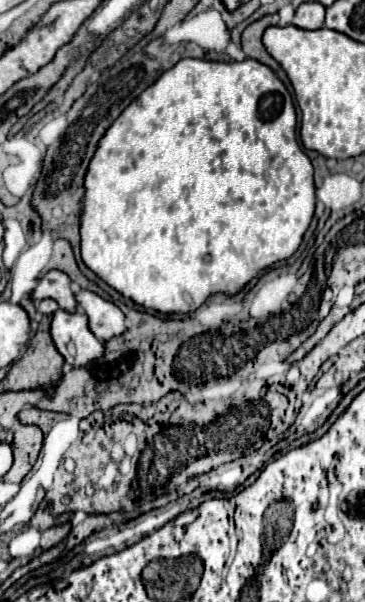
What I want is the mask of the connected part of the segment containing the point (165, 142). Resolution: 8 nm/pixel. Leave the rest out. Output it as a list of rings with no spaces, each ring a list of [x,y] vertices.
[[[183,58],[179,60],[173,68],[169,68],[153,86],[149,86],[137,100],[133,100],[133,104],[129,104],[129,108],[125,108],[125,112],[111,124],[111,128],[107,130],[105,134],[105,140],[101,140],[91,164],[89,164],[89,172],[87,172],[87,178],[85,178],[85,198],[83,198],[83,218],[81,218],[81,256],[83,256],[83,262],[101,278],[105,280],[111,288],[115,288],[119,294],[123,294],[125,298],[131,298],[135,304],[147,308],[147,310],[155,310],[159,314],[189,314],[189,312],[195,312],[205,300],[209,300],[213,294],[227,294],[227,296],[233,296],[237,292],[241,292],[261,270],[273,266],[275,262],[281,262],[281,260],[289,260],[297,248],[301,246],[303,242],[303,236],[311,224],[311,218],[313,218],[313,212],[315,212],[315,184],[313,184],[313,164],[311,160],[307,158],[307,154],[299,148],[299,142],[297,142],[297,114],[295,114],[295,106],[293,106],[293,100],[291,100],[291,94],[287,92],[285,84],[275,76],[275,72],[257,62],[257,60],[243,60],[243,62],[209,62],[209,60],[195,60],[195,58]]]

